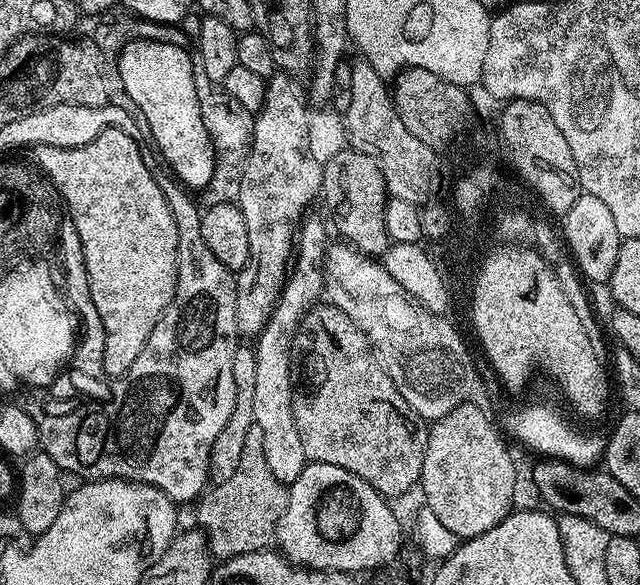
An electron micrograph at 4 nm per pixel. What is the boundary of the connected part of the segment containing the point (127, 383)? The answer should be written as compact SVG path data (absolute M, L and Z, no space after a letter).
M193 231L193 233L178 232L175 295L166 307L165 314L159 319L159 323L155 323L155 331L151 331L143 351L139 351L139 359L135 359L135 363L131 363L128 371L120 377L116 399L110 405L105 405L105 409L100 411L81 409L81 413L73 413L73 417L57 417L57 421L53 421L53 417L41 417L41 413L37 413L35 423L40 448L48 457L55 459L55 463L62 471L75 472L75 474L84 477L86 481L106 481L107 479L138 481L144 485L159 487L159 491L163 491L175 503L182 503L181 501L196 502L206 492L207 486L210 484L209 456L211 455L211 447L215 443L215 439L219 439L219 431L223 431L227 419L231 419L231 411L235 411L237 392L235 391L235 374L231 372L231 363L238 344L237 283L234 274L227 267L223 267L223 263L219 263L219 259L215 259L215 255L211 255L211 247L207 247L207 243L203 243L203 235L199 231Z

